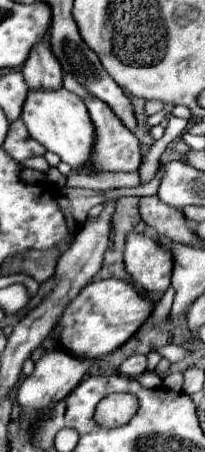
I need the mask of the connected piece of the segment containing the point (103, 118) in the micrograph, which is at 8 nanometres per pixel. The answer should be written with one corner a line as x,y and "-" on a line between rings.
64,76
64,88
78,94
82,98
82,102
86,104
90,118
96,126
96,146
94,146
94,168
102,170
102,172
132,172
138,170
142,156
140,156
140,142
138,138
116,118
116,114
112,114
112,110
108,110
108,106
104,106
104,102
100,102
98,98
92,98
92,94
88,94
88,90
84,90
76,80
68,76

